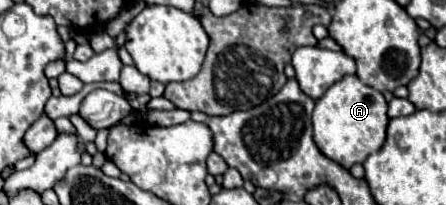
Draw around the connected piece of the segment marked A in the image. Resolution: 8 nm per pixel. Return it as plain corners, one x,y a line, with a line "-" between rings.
344,76
332,84
326,94
316,100
312,114
314,124
314,142
324,156
350,168
356,162
364,162
368,154
380,150
386,138
388,126
388,102
382,92
366,86
358,76

